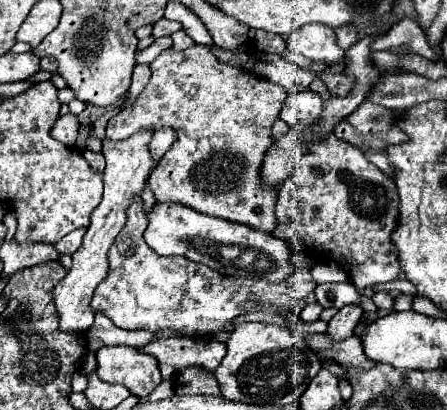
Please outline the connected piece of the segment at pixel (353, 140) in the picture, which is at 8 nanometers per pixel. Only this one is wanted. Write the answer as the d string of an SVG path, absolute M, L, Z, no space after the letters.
M363 102L363 106L359 106L359 110L355 110L351 116L351 124L343 120L333 132L353 146L385 150L387 144L399 144L407 140L407 135L395 124L397 112L393 110Z

